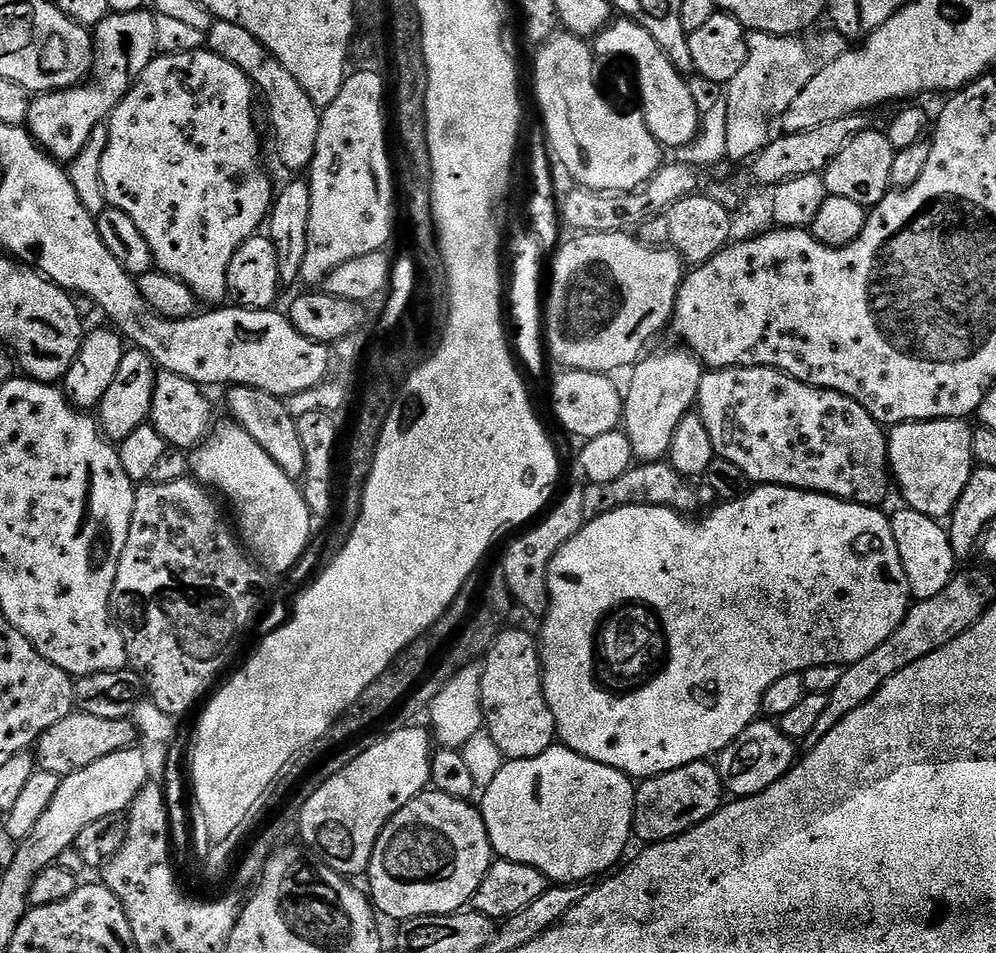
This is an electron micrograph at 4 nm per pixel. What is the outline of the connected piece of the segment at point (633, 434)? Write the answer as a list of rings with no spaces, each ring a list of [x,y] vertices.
[[[675,346],[665,352],[645,355],[631,369],[632,381],[626,384],[622,430],[630,438],[632,455],[637,461],[663,460],[674,442],[678,422],[693,411],[696,395],[706,371],[700,359],[687,347]]]

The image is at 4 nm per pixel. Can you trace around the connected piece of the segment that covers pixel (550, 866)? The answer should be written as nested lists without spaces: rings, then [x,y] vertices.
[[[553,746],[538,754],[538,758],[504,763],[502,770],[498,770],[498,778],[483,789],[484,801],[479,801],[478,807],[484,817],[492,851],[499,859],[530,866],[542,873],[545,880],[557,885],[576,886],[581,883],[579,880],[603,877],[625,859],[628,839],[631,841],[634,836],[632,819],[636,789],[633,777],[626,773],[588,760],[569,748]]]

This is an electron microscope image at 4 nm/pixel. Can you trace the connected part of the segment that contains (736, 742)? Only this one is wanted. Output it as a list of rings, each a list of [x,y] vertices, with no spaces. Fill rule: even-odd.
[[[757,718],[746,726],[746,730],[742,730],[742,734],[738,734],[738,738],[734,738],[730,742],[730,746],[719,753],[718,767],[720,770],[720,781],[724,783],[725,793],[732,798],[743,798],[746,796],[757,796],[762,790],[766,790],[770,786],[774,786],[774,782],[778,782],[797,763],[796,756],[797,745],[785,734],[780,728],[779,723],[773,722],[768,718]]]

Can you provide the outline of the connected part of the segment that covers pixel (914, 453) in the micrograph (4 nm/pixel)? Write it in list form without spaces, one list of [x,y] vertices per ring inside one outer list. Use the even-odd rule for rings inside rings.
[[[926,420],[895,425],[888,434],[888,459],[891,475],[902,490],[903,503],[919,513],[939,520],[947,519],[965,490],[974,471],[972,428],[967,421]]]

